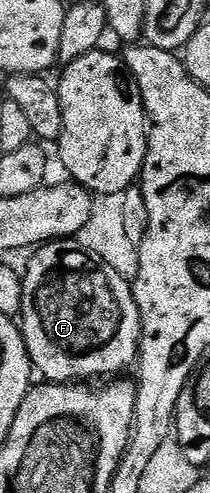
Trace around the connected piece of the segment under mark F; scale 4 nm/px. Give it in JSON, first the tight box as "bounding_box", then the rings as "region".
{"bounding_box":[20,239,142,383],"region":[[[58,239],[41,246],[27,263],[26,273],[24,269],[20,328],[30,364],[50,383],[82,383],[90,379],[86,377],[109,378],[125,374],[122,372],[137,362],[138,340],[142,338],[140,311],[134,302],[131,282],[119,280],[117,289],[116,277],[103,259],[70,244],[69,240]]]}

